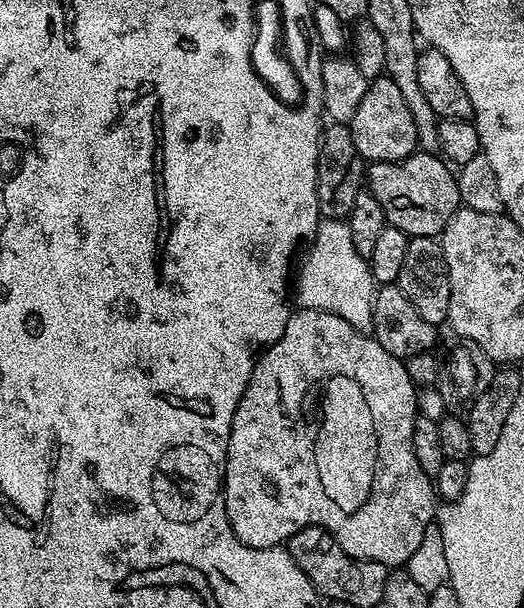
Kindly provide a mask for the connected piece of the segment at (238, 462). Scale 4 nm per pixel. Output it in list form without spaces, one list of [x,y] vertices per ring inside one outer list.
[[[299,308],[292,311],[289,322],[285,322],[285,334],[281,334],[281,338],[277,338],[277,342],[273,342],[268,348],[263,349],[259,353],[253,366],[253,374],[249,378],[249,386],[245,386],[245,394],[241,394],[241,402],[237,402],[237,410],[233,414],[233,426],[229,434],[229,446],[227,447],[227,469],[223,471],[223,501],[225,502],[225,510],[227,511],[229,526],[233,530],[233,534],[237,534],[237,538],[241,542],[245,542],[245,546],[277,548],[286,545],[291,536],[297,534],[297,530],[301,530],[310,524],[317,524],[320,528],[324,528],[326,532],[329,532],[331,537],[339,543],[341,550],[345,550],[345,554],[349,554],[354,560],[381,562],[386,564],[388,569],[391,570],[406,565],[407,560],[413,558],[413,553],[416,552],[417,546],[421,546],[421,538],[425,538],[425,530],[433,523],[437,516],[437,493],[432,477],[427,476],[425,470],[421,470],[421,466],[417,462],[417,454],[413,454],[413,426],[415,425],[415,417],[417,415],[416,393],[417,387],[410,380],[404,361],[397,359],[393,354],[389,354],[389,350],[385,350],[385,346],[381,346],[381,342],[377,342],[374,336],[366,332],[358,332],[356,328],[349,326],[349,322],[345,322],[345,318],[337,318],[337,314],[329,314],[325,310]]]

